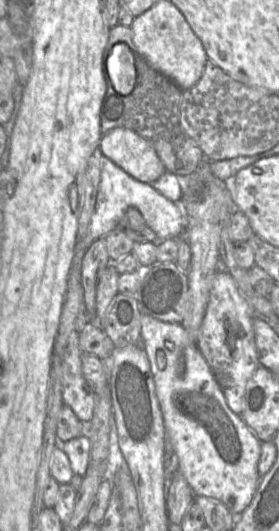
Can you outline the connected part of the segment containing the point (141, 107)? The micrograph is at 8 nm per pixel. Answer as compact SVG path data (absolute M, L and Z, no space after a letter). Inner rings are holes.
M116 25L110 28L105 53L109 53L115 44L125 44L132 51L137 78L132 92L122 96L114 90L111 79L104 70L106 93L100 111L101 134L104 135L117 127L130 129L152 143L166 171L178 177L190 175L205 160L205 156L181 126L180 103L183 90L174 81L153 69L138 53L130 26Z

